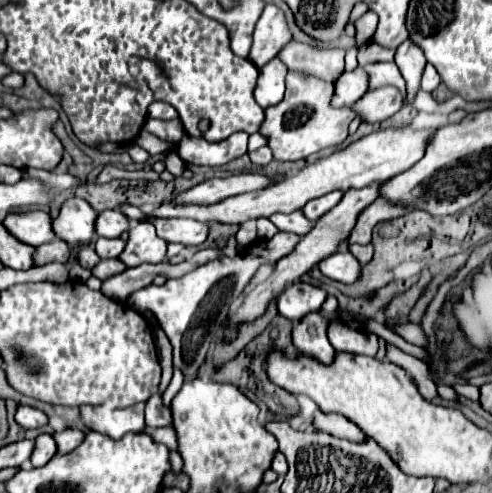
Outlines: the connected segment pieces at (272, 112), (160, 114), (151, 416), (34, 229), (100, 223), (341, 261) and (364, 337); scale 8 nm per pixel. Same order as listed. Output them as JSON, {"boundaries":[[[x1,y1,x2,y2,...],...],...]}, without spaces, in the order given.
{"boundaries":[[[288,73,286,77,286,95,284,99,266,109,266,119,260,127,260,133,268,137,268,147,278,161,298,161,306,159,312,153,318,153,326,147,338,145,348,137,348,125,356,117,350,107,332,107,334,85,320,79,304,79,298,73]],[[154,101,148,107,148,117,152,117,152,119,176,119,178,113,176,113,176,109,172,105,162,103,162,101]],[[156,387,152,397,148,399,148,405,146,405,146,425,148,427,168,427,172,425,172,413,170,413,170,407,166,407,162,403,162,393,160,389]],[[30,211,30,213,12,213,4,219,4,227,26,245,38,247,56,239,52,229,52,217,46,211]],[[102,211,96,221,96,235,98,237,120,237,124,231,128,231,130,219,122,211]],[[334,253,318,263,322,275,340,283,354,283,362,273,360,261,352,253]],[[330,325,328,339,338,353,352,353,352,355,368,355,374,357,378,351,378,337,368,331,354,331,344,325]]]}

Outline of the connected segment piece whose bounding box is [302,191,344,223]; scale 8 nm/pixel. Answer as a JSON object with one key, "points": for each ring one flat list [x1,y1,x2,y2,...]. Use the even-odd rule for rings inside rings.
{"points":[[332,191,332,193,326,193,326,195,322,195,322,197,318,197,318,199,314,199,314,201,308,201,304,207,302,207,302,211,306,213,306,217,312,221,312,223,316,223,322,215,326,215,334,205,338,205,338,201,342,199,342,191]]}

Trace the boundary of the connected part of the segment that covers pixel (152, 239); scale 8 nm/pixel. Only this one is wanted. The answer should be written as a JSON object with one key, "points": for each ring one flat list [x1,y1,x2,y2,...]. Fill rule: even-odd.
{"points":[[138,223,130,229,130,239,122,253,126,267,136,267,140,263,162,263,166,261,168,243,156,235,152,223]]}

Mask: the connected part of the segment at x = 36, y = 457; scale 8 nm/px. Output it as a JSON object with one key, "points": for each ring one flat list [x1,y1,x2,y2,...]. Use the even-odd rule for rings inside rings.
{"points":[[44,433,44,435,40,435,40,437,36,439,36,449,34,449,32,457,30,457,30,463,32,463,34,467,42,467,42,465,46,465,56,453,58,453,58,445,56,445,54,437,48,435,48,433]]}

